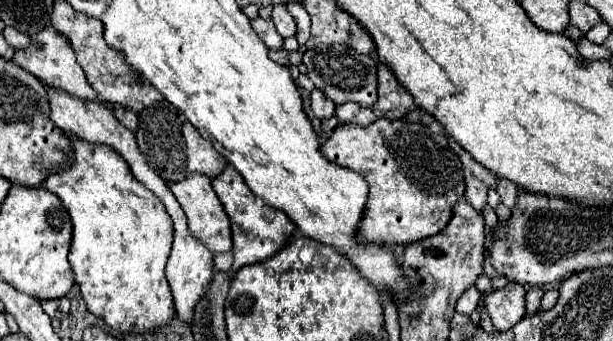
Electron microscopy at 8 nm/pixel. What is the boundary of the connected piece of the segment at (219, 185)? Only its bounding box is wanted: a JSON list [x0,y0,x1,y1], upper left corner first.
[212,165,296,273]

